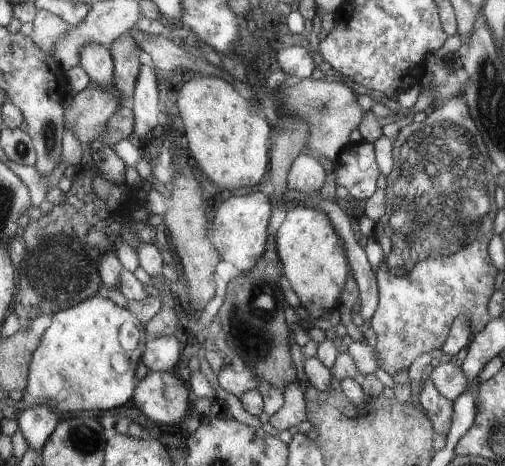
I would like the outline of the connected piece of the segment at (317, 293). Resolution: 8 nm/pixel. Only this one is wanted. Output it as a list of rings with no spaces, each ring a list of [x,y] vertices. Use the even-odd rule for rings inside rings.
[[[300,204],[282,214],[284,222],[277,230],[276,245],[283,274],[290,281],[301,306],[313,320],[338,306],[338,298],[348,280],[347,252],[344,252],[340,236],[336,234],[335,226],[326,212]]]

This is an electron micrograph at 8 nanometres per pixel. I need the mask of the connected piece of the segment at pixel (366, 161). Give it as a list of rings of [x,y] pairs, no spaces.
[[[361,140],[347,146],[333,170],[337,186],[344,186],[353,200],[365,202],[376,192],[378,164],[374,158],[374,144]]]

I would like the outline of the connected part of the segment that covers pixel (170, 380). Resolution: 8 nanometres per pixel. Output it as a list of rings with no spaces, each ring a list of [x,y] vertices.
[[[150,371],[137,382],[132,400],[142,414],[158,424],[172,424],[186,416],[186,386],[182,378],[168,371]]]

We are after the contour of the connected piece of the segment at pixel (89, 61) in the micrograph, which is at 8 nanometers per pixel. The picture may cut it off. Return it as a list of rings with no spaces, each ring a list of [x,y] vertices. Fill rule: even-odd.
[[[88,44],[82,50],[81,65],[86,68],[86,72],[93,78],[94,84],[113,89],[115,63],[110,46]]]

